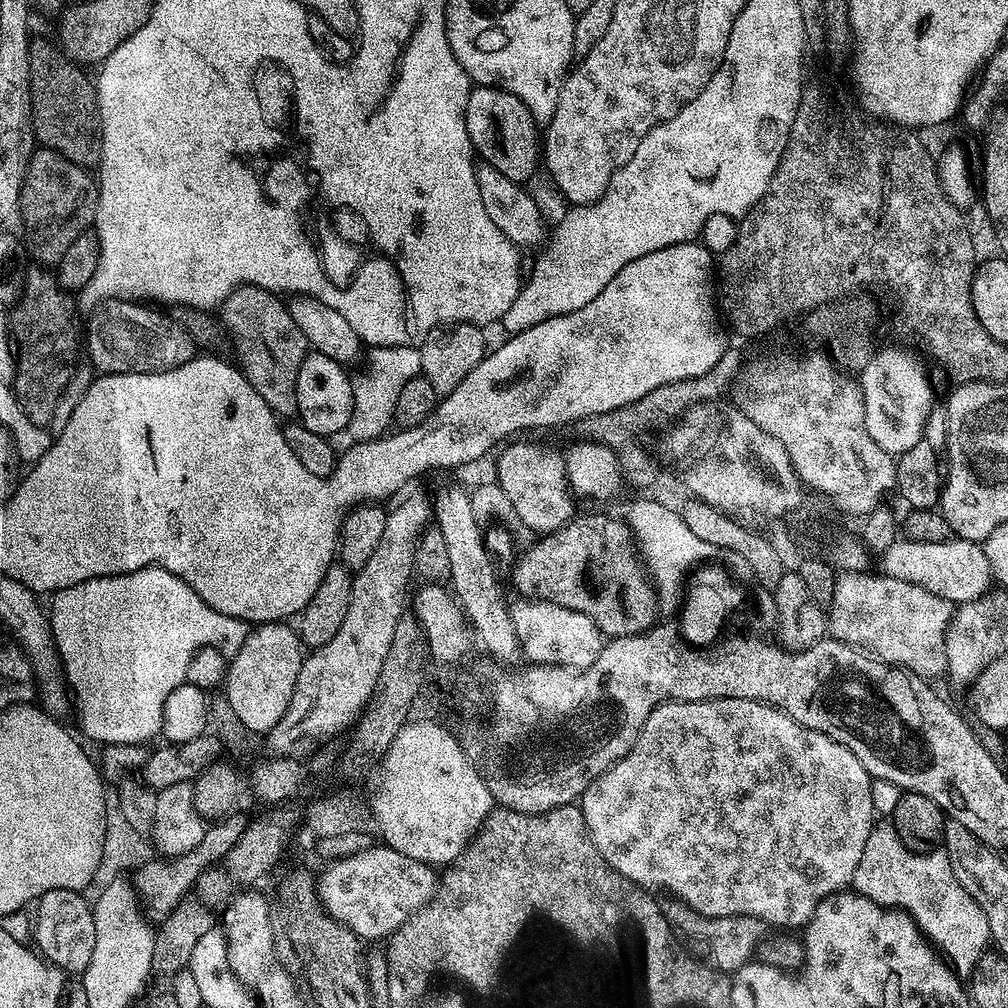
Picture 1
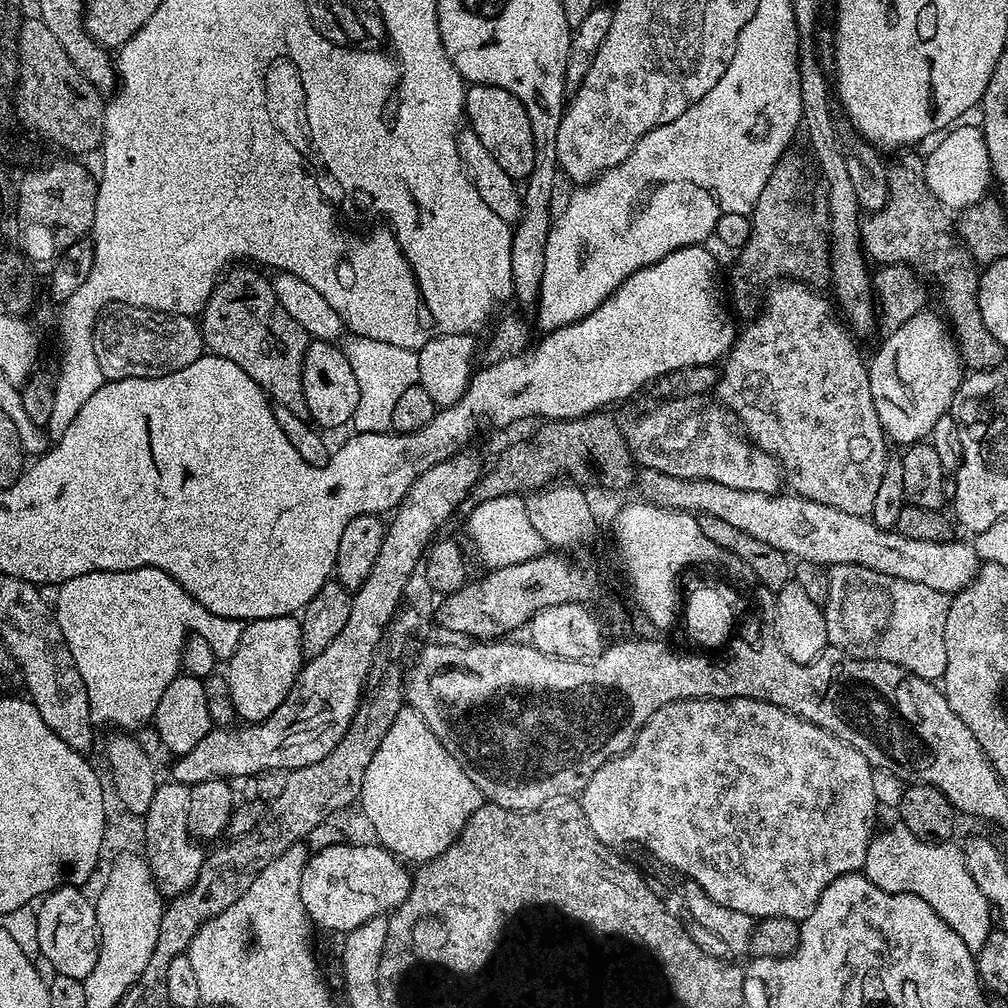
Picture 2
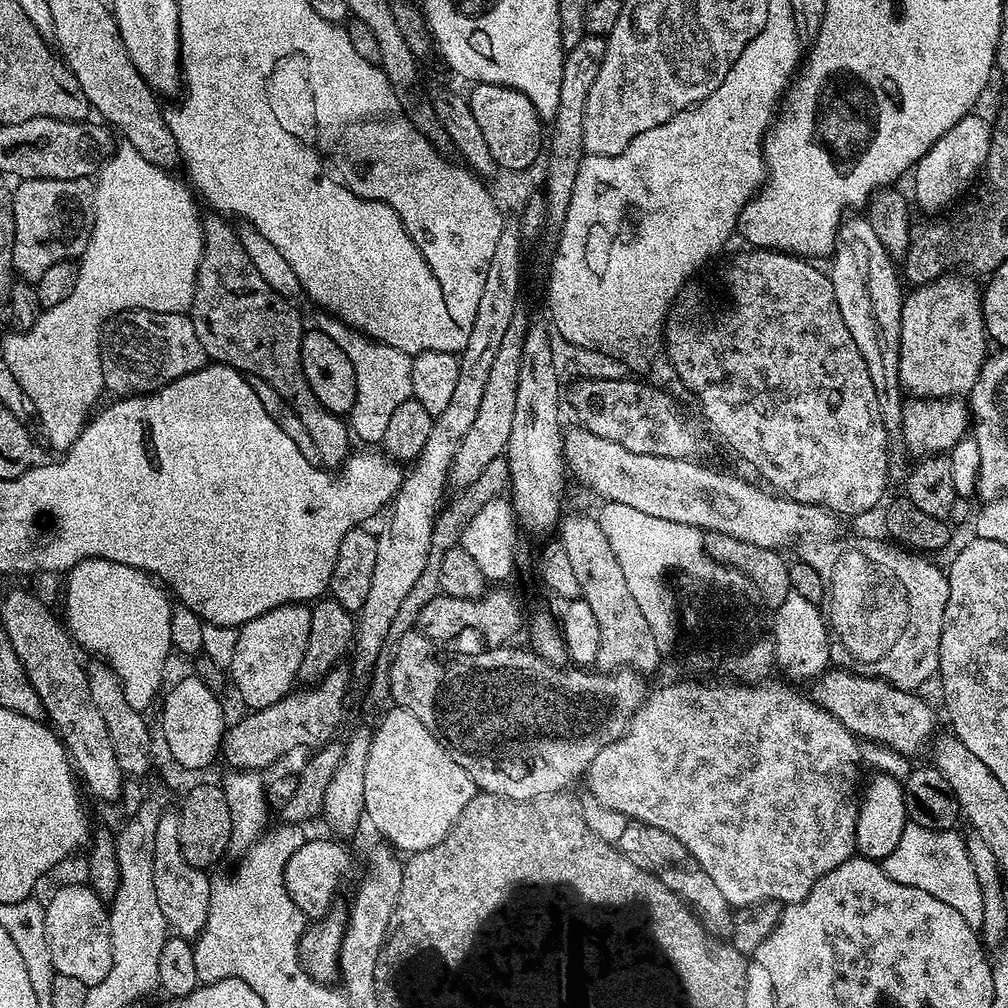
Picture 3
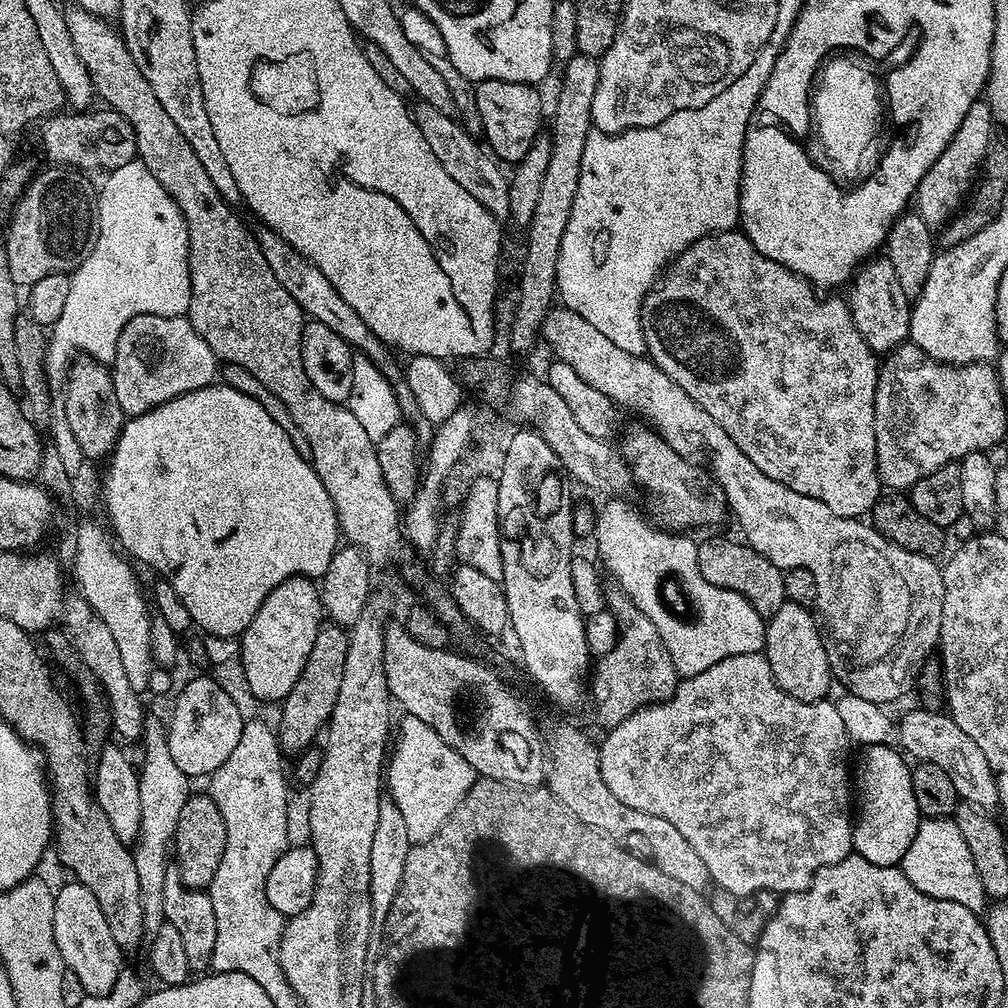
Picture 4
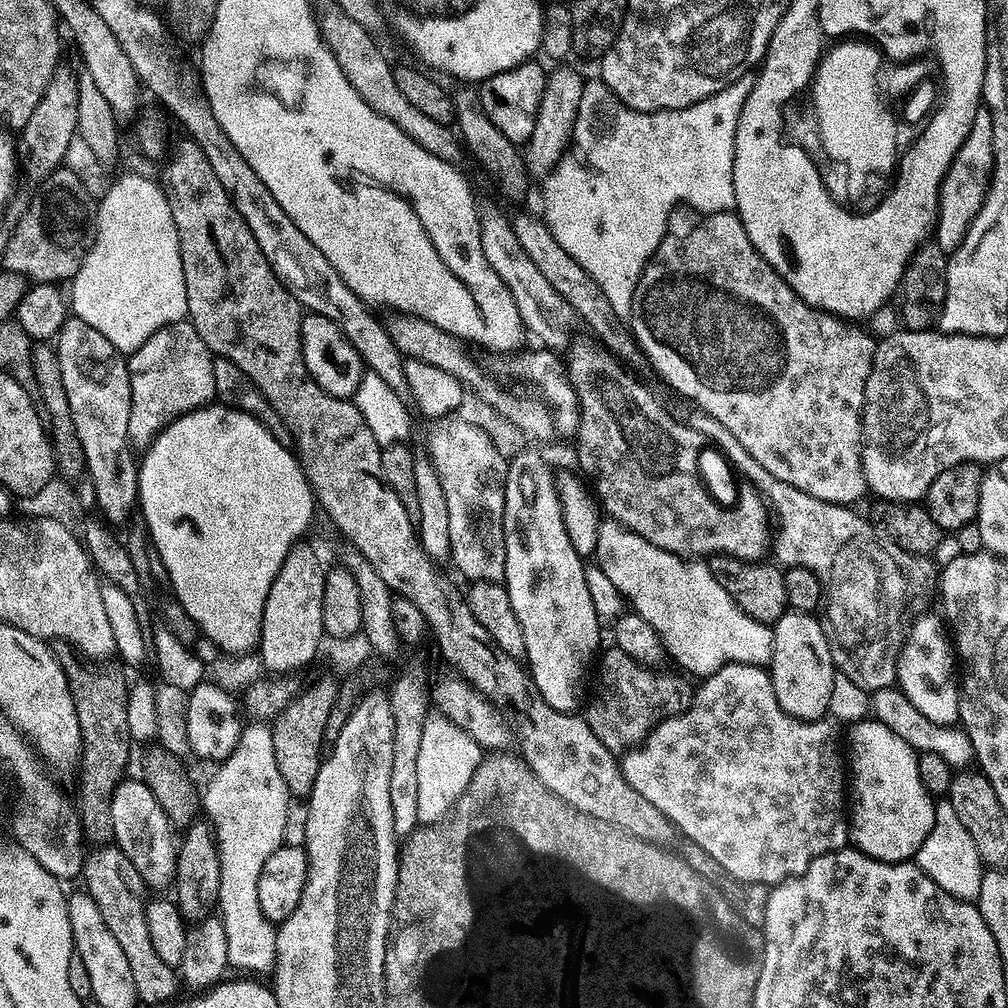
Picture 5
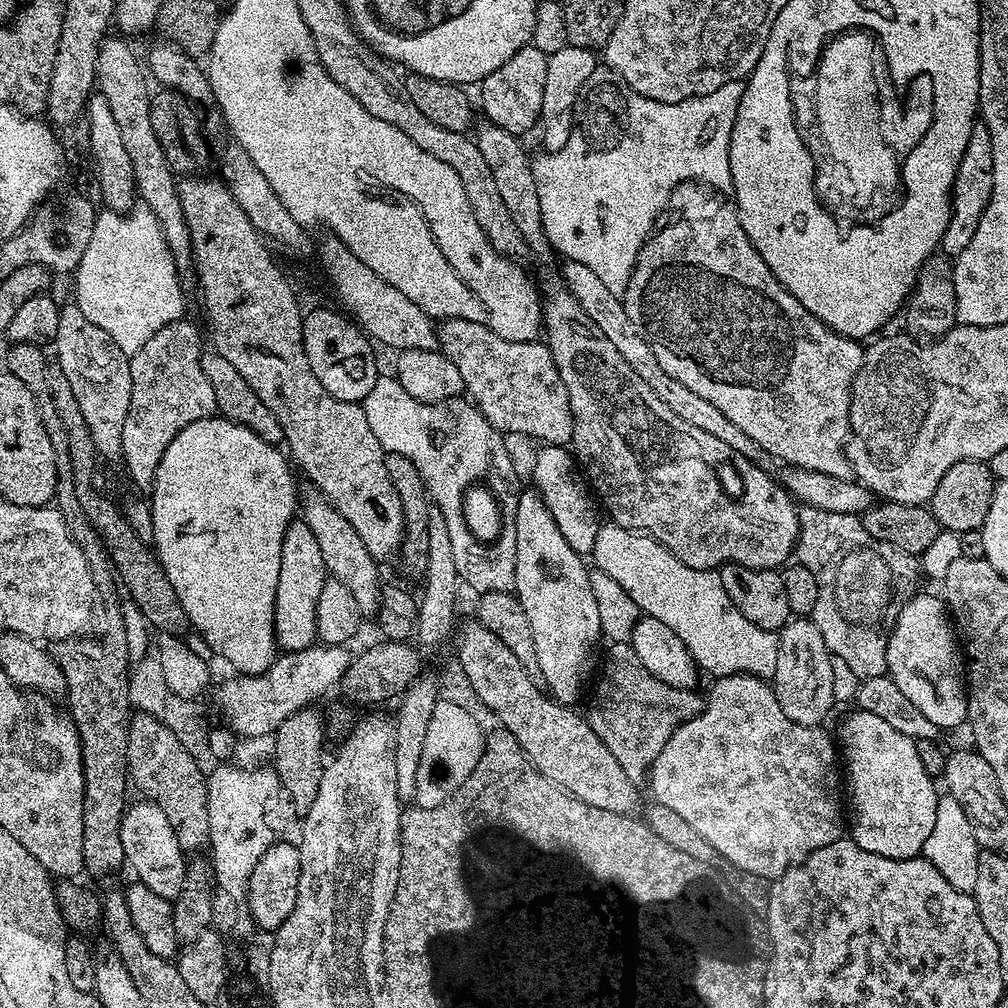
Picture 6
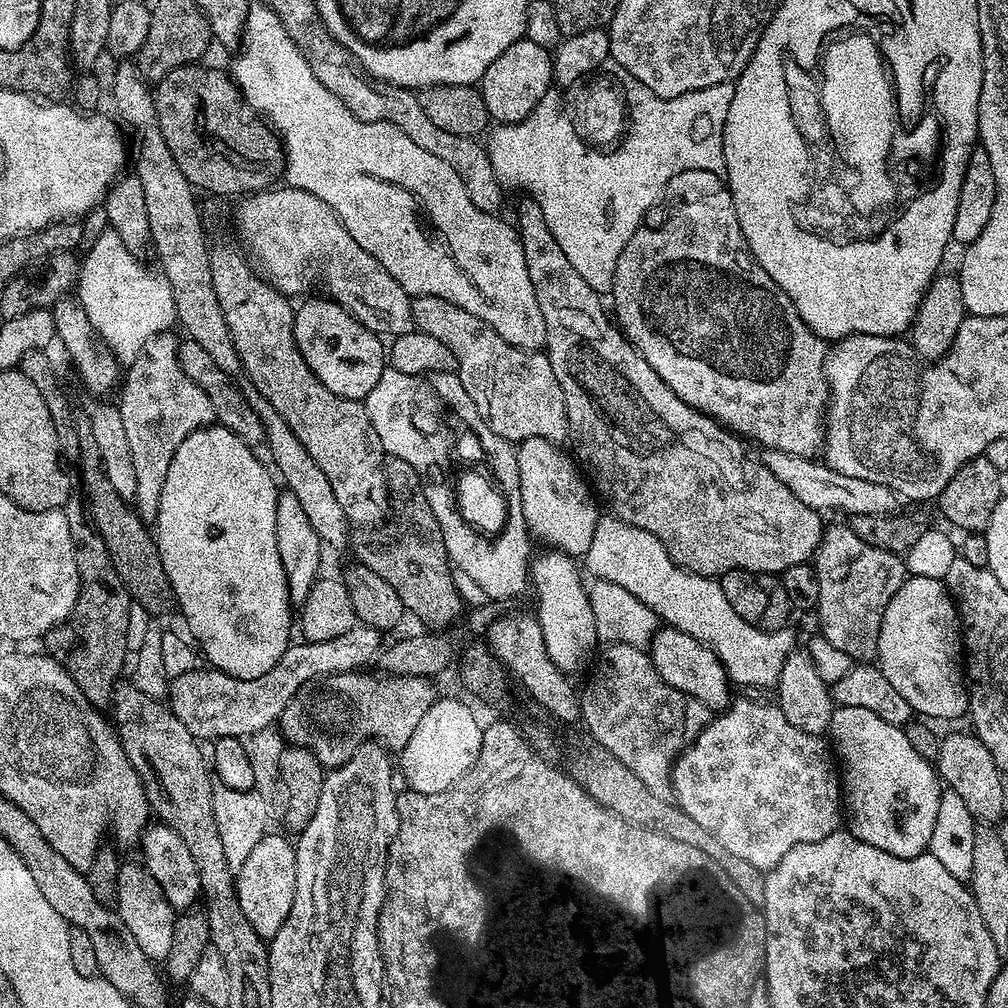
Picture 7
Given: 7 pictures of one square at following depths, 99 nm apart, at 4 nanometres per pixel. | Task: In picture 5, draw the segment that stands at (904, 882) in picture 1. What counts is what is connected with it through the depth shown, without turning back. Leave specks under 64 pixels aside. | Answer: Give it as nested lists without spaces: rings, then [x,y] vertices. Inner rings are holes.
[[[950,802],[936,804],[934,826],[930,834],[926,834],[926,842],[922,842],[922,846],[916,851],[914,862],[937,886],[954,898],[974,902],[982,890],[985,865],[980,863],[980,855],[974,846],[974,838],[970,838],[970,830],[962,826],[958,810],[954,810]]]

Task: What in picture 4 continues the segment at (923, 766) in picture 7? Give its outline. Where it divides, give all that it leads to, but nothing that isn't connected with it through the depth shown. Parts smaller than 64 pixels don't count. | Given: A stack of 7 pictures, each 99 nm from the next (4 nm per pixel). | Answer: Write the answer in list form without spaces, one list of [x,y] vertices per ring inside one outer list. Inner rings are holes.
[[[869,744],[861,752],[860,765],[854,768],[854,796],[860,799],[860,816],[858,812],[852,826],[852,852],[866,858],[866,862],[874,862],[874,866],[890,868],[899,865],[910,850],[922,819],[914,799],[912,769],[890,745]]]

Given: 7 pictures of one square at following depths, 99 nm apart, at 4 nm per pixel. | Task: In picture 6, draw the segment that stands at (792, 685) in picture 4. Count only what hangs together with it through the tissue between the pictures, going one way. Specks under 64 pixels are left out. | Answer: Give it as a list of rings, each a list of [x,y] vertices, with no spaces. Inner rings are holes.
[[[792,618],[780,629],[780,641],[778,642],[778,666],[774,677],[774,687],[778,706],[782,706],[786,718],[790,722],[798,722],[802,726],[815,728],[823,725],[824,719],[828,716],[828,711],[837,703],[834,696],[834,672],[831,670],[832,658],[826,645],[822,642],[822,634],[818,626],[813,624],[808,618]]]

